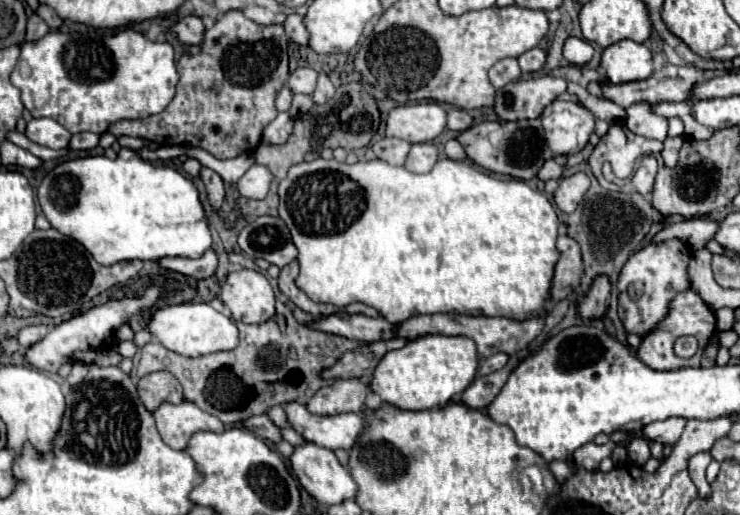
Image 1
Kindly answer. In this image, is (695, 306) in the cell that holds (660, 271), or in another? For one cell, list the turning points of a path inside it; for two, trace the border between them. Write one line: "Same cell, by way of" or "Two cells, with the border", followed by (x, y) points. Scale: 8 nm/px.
Two cells, with the border (642, 340), (647, 335), (652, 334), (656, 330), (657, 325), (669, 316), (669, 307), (673, 299), (683, 291), (692, 289)

